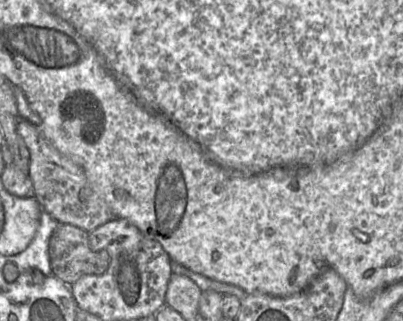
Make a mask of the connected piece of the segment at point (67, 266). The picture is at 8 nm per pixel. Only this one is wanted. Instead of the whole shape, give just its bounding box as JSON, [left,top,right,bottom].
[48,223,108,286]

